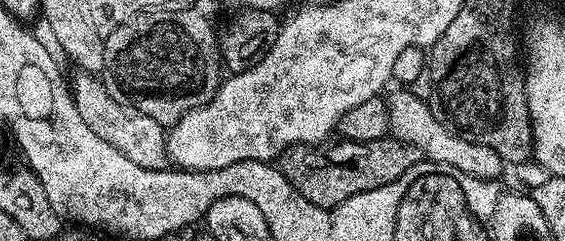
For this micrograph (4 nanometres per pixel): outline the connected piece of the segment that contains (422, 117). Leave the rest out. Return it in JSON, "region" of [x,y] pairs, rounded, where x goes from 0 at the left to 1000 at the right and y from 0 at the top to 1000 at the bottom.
{"region":[[[735,373],[699,378],[706,382],[699,382],[694,398],[687,394],[683,402],[685,469],[688,473],[688,548],[697,577],[715,581],[719,598],[738,606],[743,635],[754,660],[768,664],[773,680],[802,689],[809,705],[816,705],[816,722],[830,722],[846,747],[881,751],[888,734],[883,726],[894,710],[894,685],[890,660],[880,639],[880,622],[865,622],[865,606],[851,606],[842,581],[800,539],[779,494],[772,452],[761,427],[756,436],[735,386]]]}

